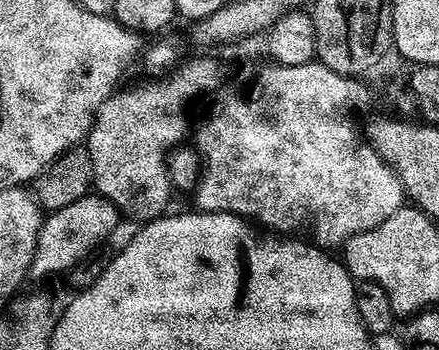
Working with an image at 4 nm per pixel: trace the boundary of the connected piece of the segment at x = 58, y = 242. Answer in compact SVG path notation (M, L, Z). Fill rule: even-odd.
M100 194L85 195L62 209L50 211L41 222L41 233L37 239L33 264L29 267L29 276L35 278L49 276L52 272L67 273L89 251L106 243L120 220L123 220L122 213L106 196Z

